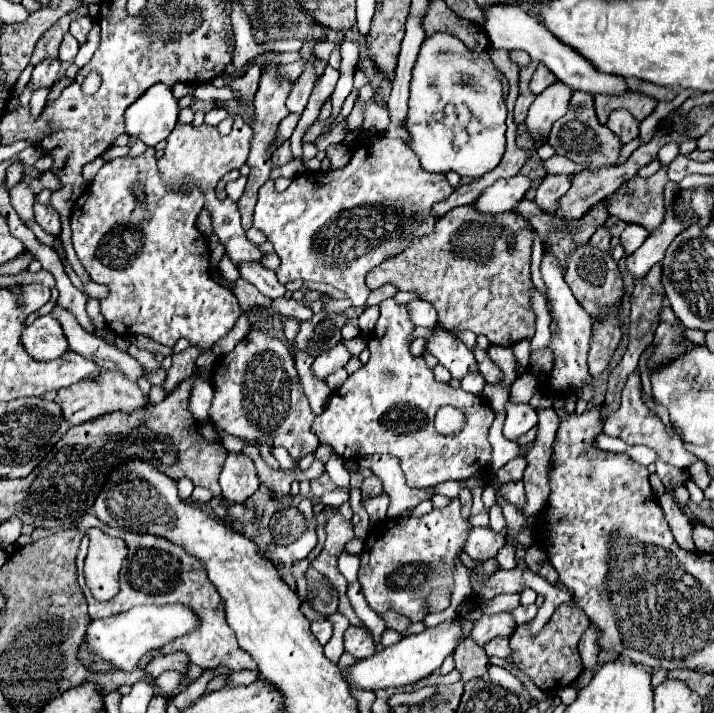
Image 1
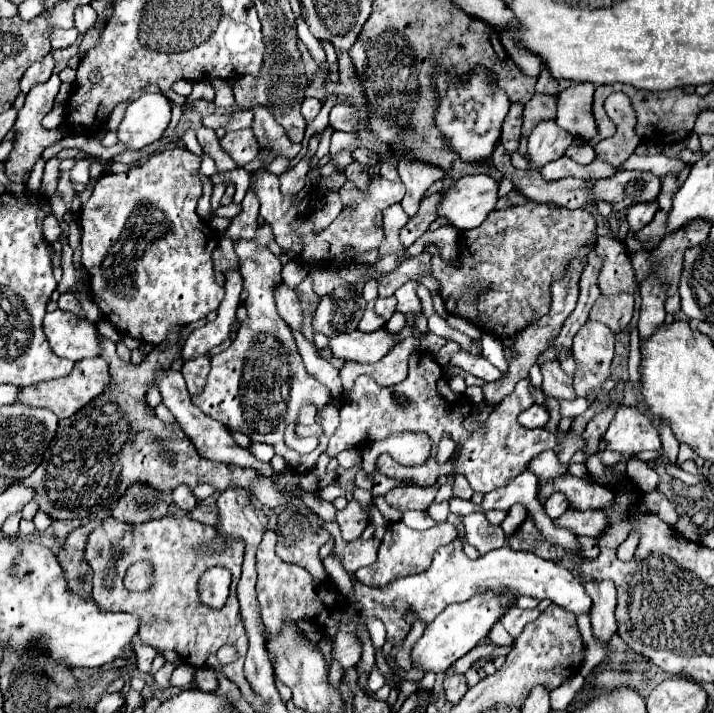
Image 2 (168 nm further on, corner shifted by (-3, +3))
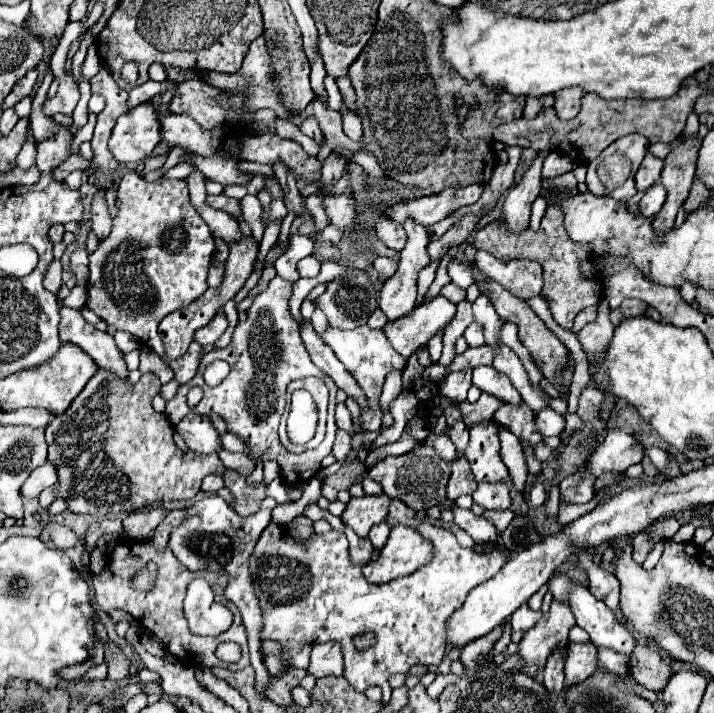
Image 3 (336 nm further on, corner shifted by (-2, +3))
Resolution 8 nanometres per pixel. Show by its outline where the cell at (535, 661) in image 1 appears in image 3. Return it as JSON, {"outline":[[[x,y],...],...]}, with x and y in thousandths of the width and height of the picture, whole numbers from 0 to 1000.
{"outline":[[[775,840],[772,854],[755,868],[749,879],[735,885],[735,893],[727,902],[727,919],[735,927],[732,944],[752,950],[761,941],[775,910],[786,910],[791,916],[794,891],[803,877],[805,865],[797,849],[786,849],[786,843]]]}

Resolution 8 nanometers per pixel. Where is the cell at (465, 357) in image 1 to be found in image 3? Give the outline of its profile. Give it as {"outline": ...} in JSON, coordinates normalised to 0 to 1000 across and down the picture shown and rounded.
{"outline":[[[690,515],[662,518],[662,540],[668,540],[674,548],[696,557],[710,568],[727,568],[732,562],[724,546],[718,546],[718,537],[713,534],[713,529],[707,529],[707,523],[699,523]]]}

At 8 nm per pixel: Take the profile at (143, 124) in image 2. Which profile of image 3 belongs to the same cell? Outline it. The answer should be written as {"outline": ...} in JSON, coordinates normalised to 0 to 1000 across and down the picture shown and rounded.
{"outline":[[[197,144],[164,167],[153,212],[167,229],[192,229],[206,223],[223,198],[223,158],[214,147]]]}

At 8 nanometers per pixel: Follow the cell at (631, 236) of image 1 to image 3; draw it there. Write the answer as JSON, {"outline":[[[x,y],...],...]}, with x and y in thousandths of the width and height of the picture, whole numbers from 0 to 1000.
{"outline":[[[917,257],[915,262],[909,262],[895,285],[898,302],[903,302],[903,304],[920,302],[931,285],[931,276],[934,276],[934,271],[931,271],[931,262],[926,257]]]}

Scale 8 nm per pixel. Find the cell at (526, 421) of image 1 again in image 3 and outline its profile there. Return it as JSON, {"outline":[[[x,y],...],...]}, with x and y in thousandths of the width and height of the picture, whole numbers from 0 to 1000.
{"outline":[[[761,574],[758,579],[749,582],[749,596],[752,596],[752,604],[758,604],[763,613],[766,610],[786,610],[789,602],[791,602],[791,588],[777,579],[775,574]]]}

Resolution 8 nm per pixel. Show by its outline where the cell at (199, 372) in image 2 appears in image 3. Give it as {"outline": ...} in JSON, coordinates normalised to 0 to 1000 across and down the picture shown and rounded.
{"outline":[[[181,240],[169,248],[167,257],[167,285],[164,285],[164,304],[158,307],[155,330],[144,338],[139,338],[139,346],[133,355],[125,358],[125,397],[122,397],[122,431],[133,436],[150,456],[161,456],[167,464],[181,464],[189,470],[200,484],[214,489],[228,506],[245,520],[245,534],[251,540],[265,537],[283,502],[283,485],[270,478],[262,494],[249,505],[235,506],[228,489],[228,478],[220,470],[220,459],[225,447],[248,433],[259,433],[259,428],[268,428],[276,417],[287,411],[290,400],[290,380],[293,369],[301,352],[298,330],[287,310],[282,310],[282,302],[270,293],[265,276],[262,276],[262,257],[254,251],[237,254],[223,251],[217,257],[206,257],[197,245],[189,240]]]}

